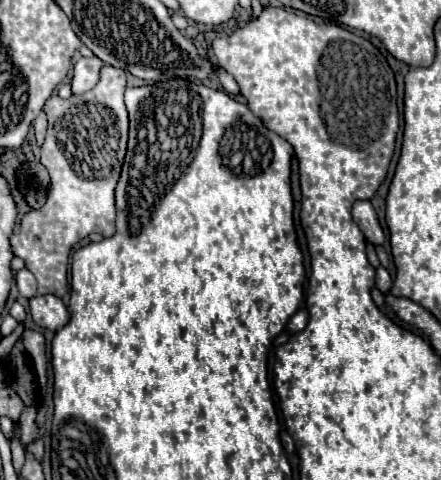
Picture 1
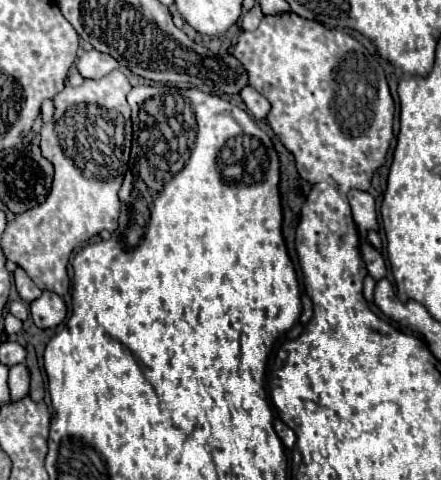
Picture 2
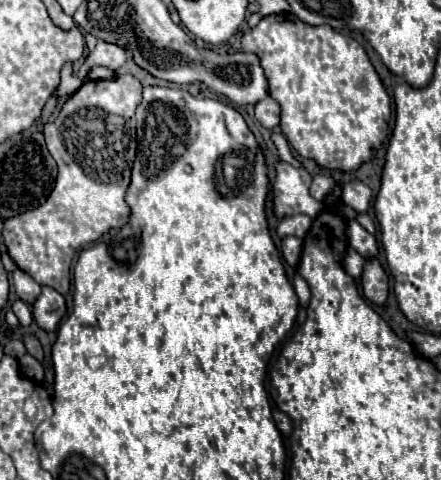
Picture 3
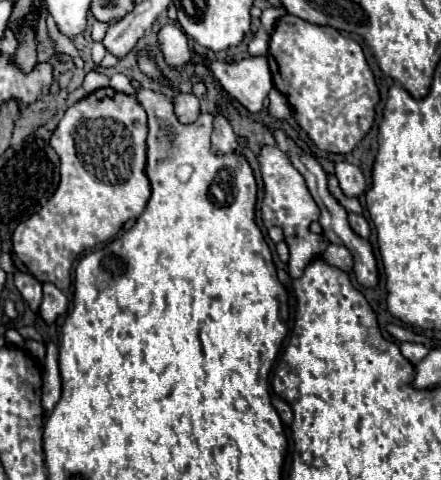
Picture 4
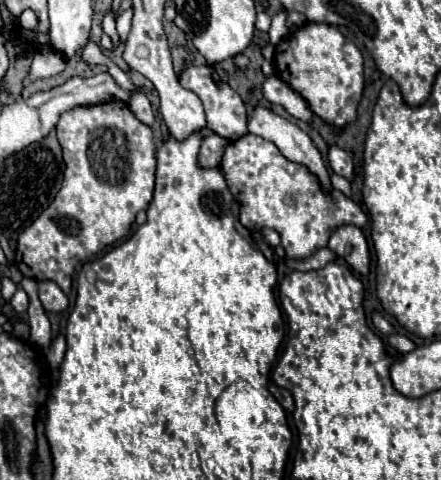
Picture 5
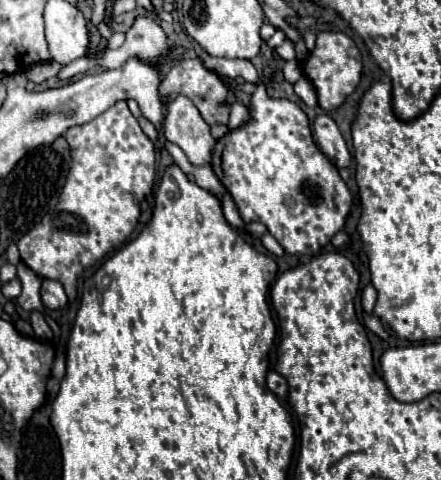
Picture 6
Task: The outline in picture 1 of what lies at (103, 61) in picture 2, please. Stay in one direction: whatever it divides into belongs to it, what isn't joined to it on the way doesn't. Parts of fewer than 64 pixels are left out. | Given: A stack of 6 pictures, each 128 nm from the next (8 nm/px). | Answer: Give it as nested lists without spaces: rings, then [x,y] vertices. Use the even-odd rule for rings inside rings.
[[[98,56],[80,58],[74,64],[74,76],[72,76],[72,94],[84,94],[90,88],[94,88],[100,80],[100,70],[104,62]]]

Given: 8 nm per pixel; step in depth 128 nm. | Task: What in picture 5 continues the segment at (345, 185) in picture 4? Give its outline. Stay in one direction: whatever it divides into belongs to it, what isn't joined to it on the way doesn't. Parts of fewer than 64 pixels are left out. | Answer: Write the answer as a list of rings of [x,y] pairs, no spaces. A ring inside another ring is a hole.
[[[332,144],[332,146],[328,148],[328,162],[330,162],[330,166],[332,166],[332,170],[334,170],[336,174],[352,180],[352,176],[354,176],[352,158],[350,158],[340,146]]]

